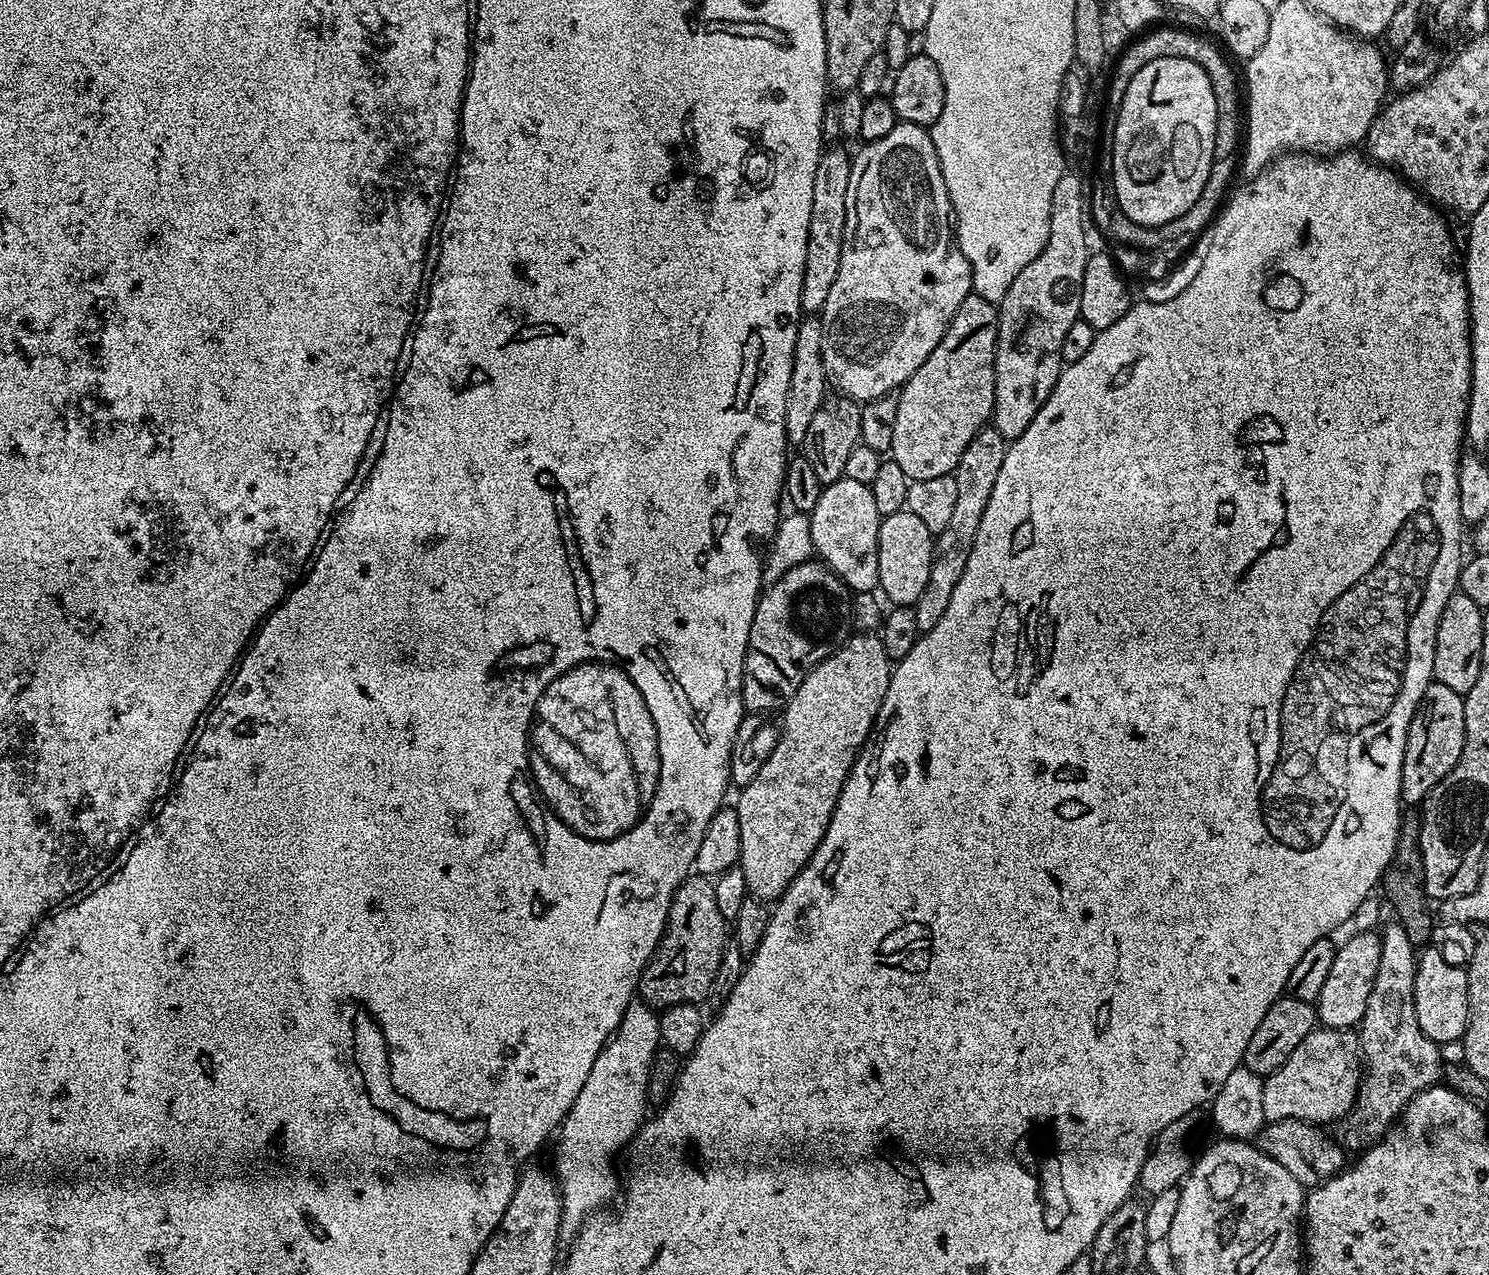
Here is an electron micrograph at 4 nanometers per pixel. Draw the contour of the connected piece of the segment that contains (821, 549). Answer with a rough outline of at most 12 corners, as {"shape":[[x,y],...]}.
{"shape":[[841,478],[808,516],[815,555],[853,593],[878,588],[881,514]]}

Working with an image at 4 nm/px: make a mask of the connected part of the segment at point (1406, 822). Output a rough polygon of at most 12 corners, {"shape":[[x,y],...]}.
{"shape":[[1408,806],[1388,869],[1383,899],[1406,938],[1431,941],[1434,916],[1424,893],[1422,816]]}

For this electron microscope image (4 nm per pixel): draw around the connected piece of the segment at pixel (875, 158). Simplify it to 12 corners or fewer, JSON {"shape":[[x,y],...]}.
{"shape":[[931,131],[852,156],[828,383],[895,393],[972,292]]}

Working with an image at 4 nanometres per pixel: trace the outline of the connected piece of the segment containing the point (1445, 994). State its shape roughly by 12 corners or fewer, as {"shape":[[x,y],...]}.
{"shape":[[1419,953],[1414,1010],[1435,1044],[1468,1029],[1468,969]]}

